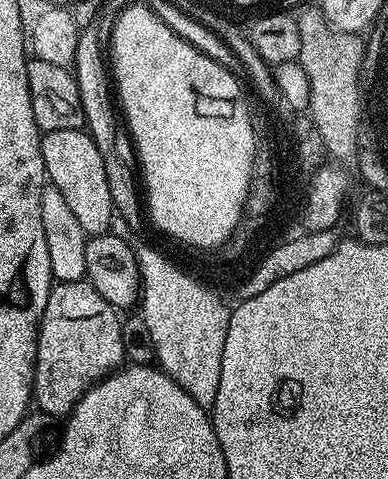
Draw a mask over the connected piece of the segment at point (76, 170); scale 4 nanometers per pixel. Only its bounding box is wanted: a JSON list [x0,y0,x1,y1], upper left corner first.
[41,128,115,235]

